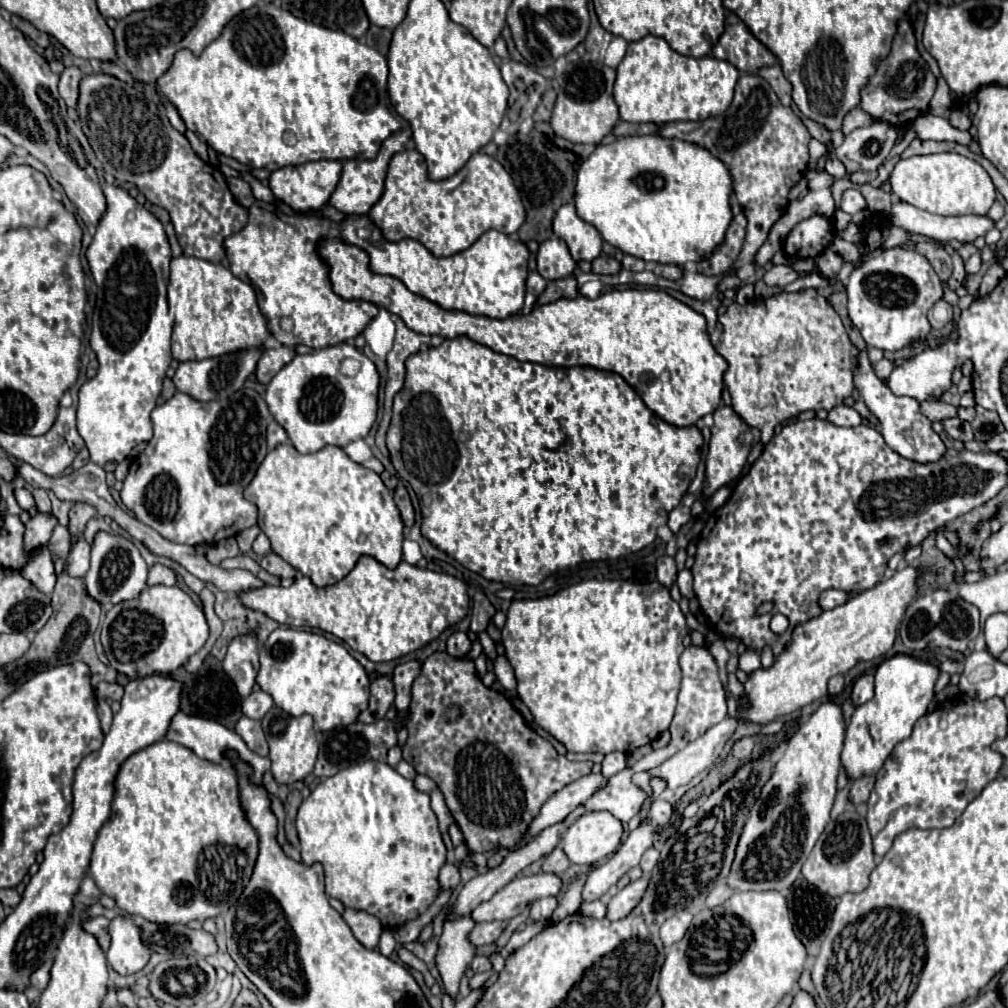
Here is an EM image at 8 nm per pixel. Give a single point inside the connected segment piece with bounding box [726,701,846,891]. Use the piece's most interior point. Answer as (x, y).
(794, 807)

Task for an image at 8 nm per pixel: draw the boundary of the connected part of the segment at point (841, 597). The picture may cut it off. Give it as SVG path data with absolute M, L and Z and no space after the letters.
M826 589L820 593L820 599L818 599L818 605L822 607L822 611L828 611L828 609L834 609L838 605L844 605L848 601L848 593L846 591L840 591L840 589Z

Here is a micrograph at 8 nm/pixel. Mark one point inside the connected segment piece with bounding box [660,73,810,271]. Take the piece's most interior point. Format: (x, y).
(765, 145)

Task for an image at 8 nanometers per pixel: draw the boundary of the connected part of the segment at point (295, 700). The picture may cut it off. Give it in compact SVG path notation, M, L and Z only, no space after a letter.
M276 629L260 647L258 685L270 693L274 703L290 715L312 715L314 731L330 731L338 725L350 725L366 709L370 681L364 667L348 649L324 635L296 629Z

